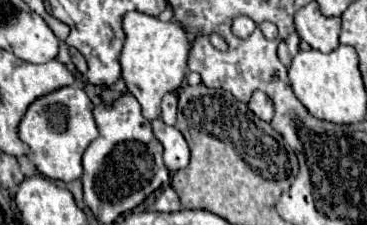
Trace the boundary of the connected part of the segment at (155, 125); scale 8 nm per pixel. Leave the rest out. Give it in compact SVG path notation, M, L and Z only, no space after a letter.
M162 119L152 121L152 131L158 137L158 141L164 145L164 163L174 173L178 169L184 169L190 161L190 149L186 139L176 127L166 125Z

